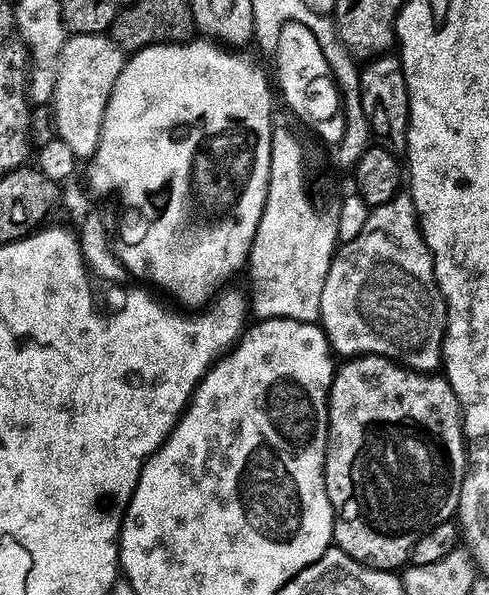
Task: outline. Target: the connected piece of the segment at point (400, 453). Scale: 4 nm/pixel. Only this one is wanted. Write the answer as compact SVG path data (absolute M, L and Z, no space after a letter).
M354 356L342 364L345 365L342 368L340 365L334 371L333 384L329 387L329 441L325 451L325 489L335 517L333 544L343 549L351 558L371 568L397 570L409 560L415 542L423 538L427 530L439 526L445 520L454 519L467 471L467 441L461 422L461 404L455 398L455 390L451 390L444 375L413 372L385 356Z

